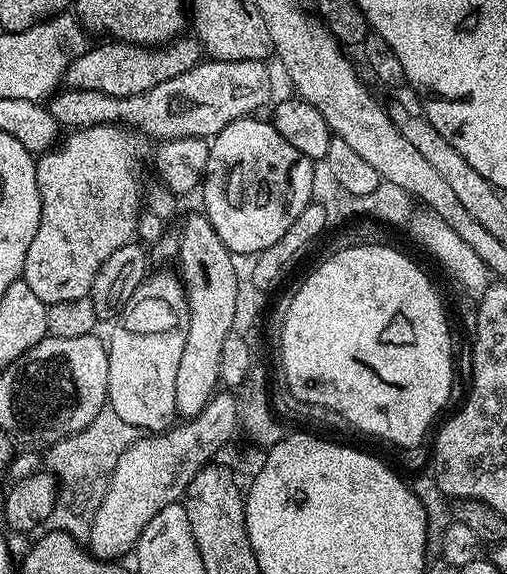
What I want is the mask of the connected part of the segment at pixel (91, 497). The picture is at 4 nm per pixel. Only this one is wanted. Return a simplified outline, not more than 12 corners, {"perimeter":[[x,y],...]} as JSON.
{"perimeter":[[107,404],[46,448],[50,530],[90,532],[134,422]]}

